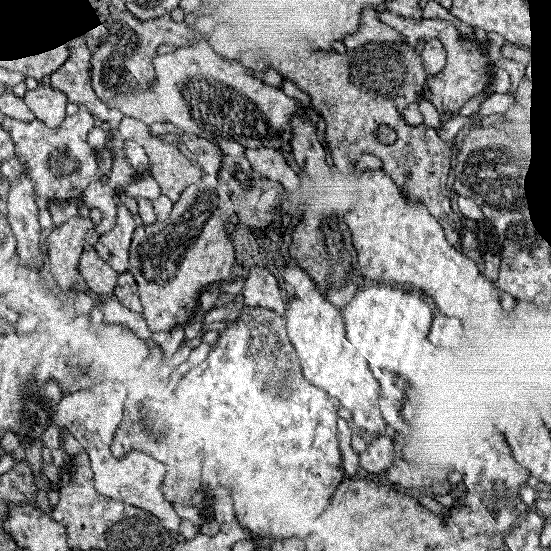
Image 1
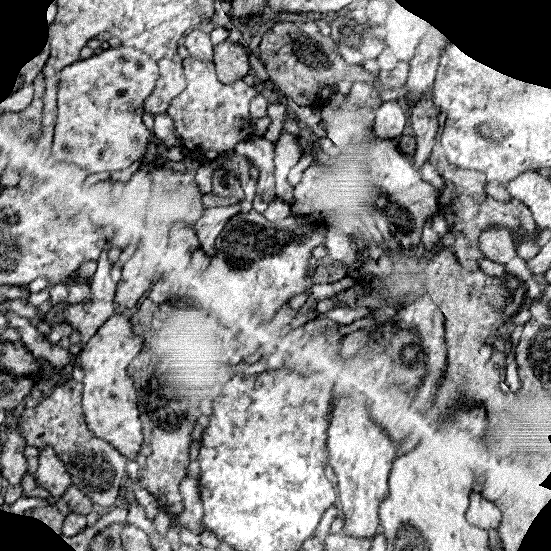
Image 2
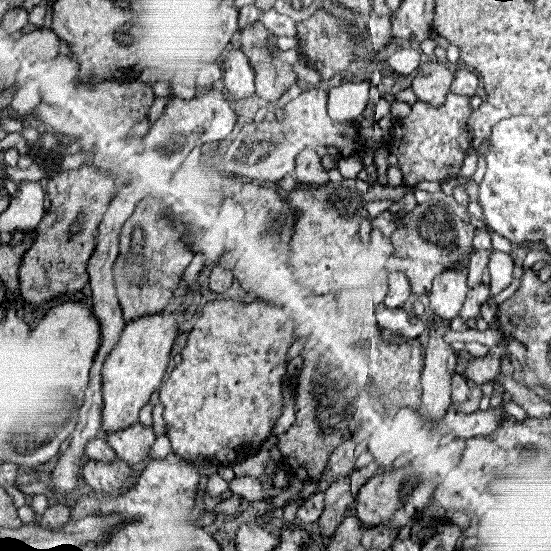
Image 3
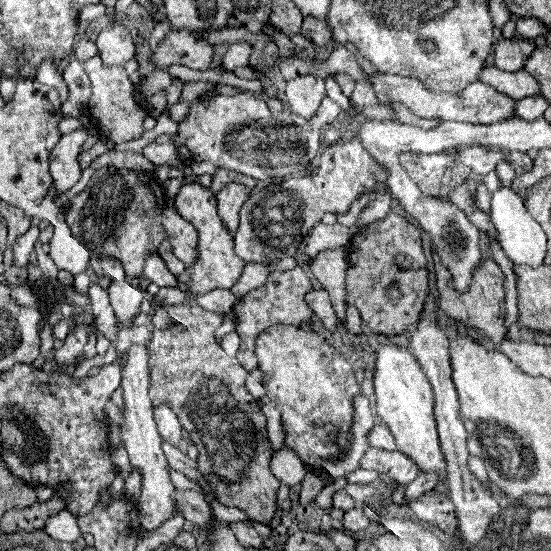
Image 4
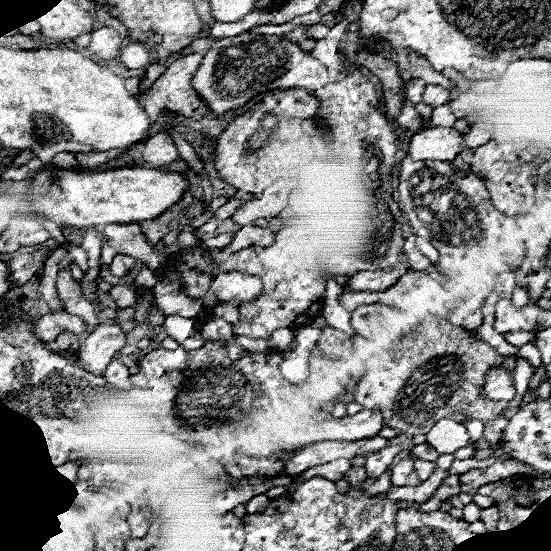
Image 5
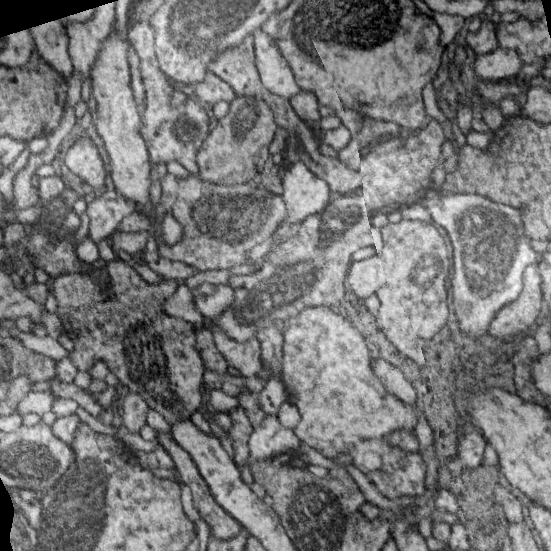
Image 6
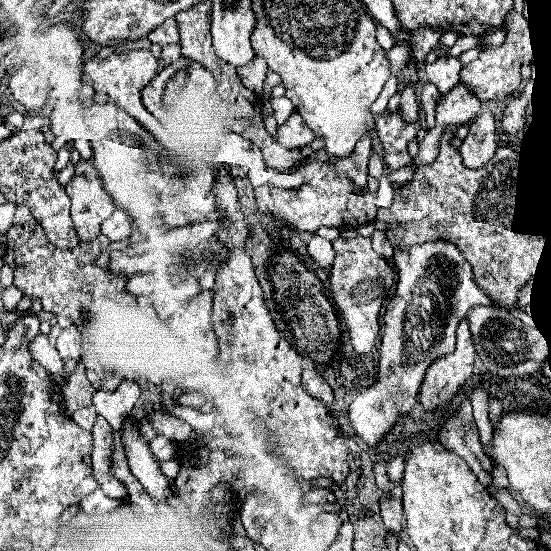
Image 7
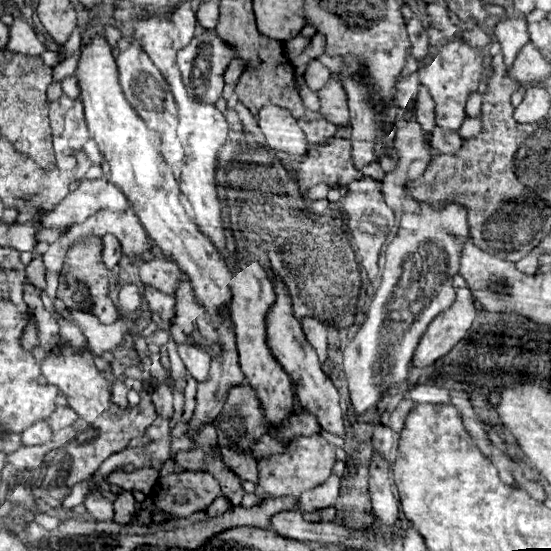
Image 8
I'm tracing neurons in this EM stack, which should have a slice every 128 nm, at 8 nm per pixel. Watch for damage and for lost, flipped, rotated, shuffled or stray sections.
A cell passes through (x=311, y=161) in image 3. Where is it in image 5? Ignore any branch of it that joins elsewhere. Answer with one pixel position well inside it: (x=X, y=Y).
(x=379, y=279)

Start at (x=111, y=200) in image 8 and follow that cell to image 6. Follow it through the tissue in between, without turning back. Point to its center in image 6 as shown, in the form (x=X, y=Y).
(x=212, y=301)

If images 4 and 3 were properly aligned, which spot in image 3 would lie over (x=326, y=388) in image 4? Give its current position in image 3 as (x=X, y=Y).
(x=207, y=371)

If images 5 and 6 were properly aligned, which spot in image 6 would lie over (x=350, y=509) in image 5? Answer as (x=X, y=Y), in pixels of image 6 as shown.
(x=122, y=486)

